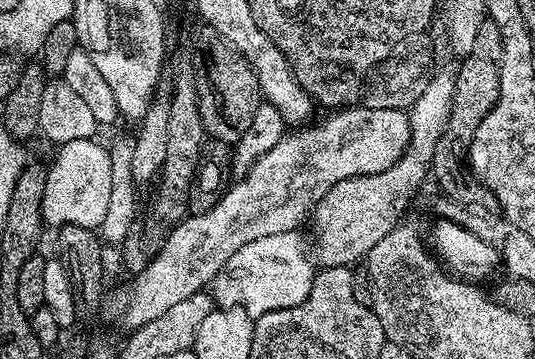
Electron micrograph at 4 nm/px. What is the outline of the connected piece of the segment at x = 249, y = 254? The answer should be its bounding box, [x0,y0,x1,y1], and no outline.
[211,230,315,318]

